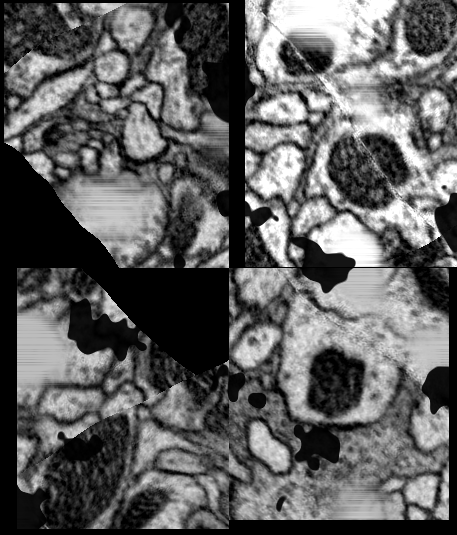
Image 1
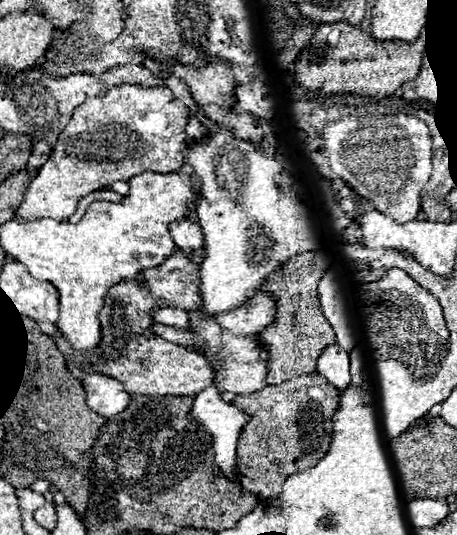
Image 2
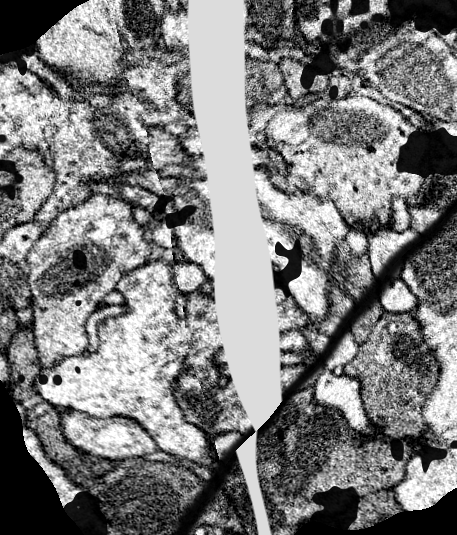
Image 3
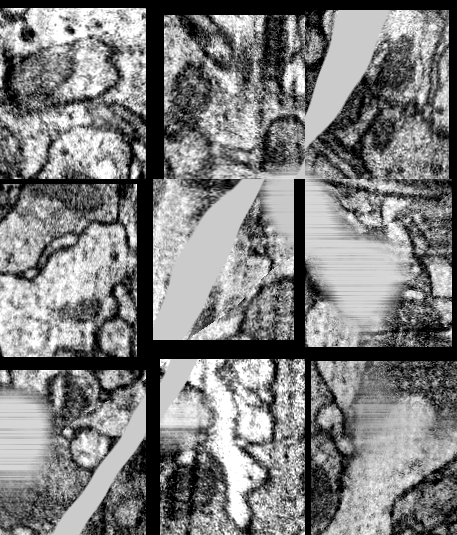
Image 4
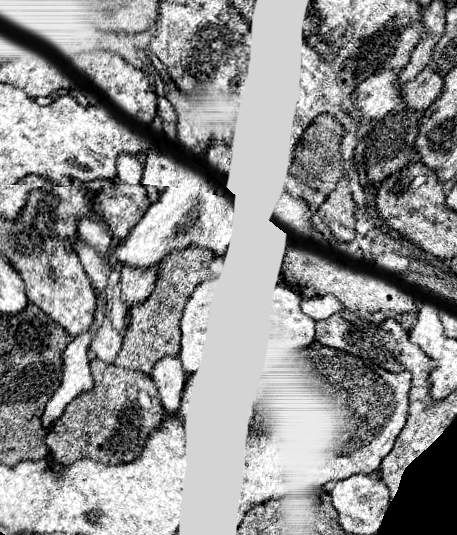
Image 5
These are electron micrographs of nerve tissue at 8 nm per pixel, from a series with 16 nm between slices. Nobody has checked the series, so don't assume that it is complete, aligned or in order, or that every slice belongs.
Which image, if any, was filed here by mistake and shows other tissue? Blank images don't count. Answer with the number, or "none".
1

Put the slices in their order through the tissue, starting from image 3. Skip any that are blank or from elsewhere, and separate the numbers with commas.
3, 2, 5, 4

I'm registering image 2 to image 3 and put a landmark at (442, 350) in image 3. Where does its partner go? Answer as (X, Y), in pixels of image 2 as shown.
(339, 437)

